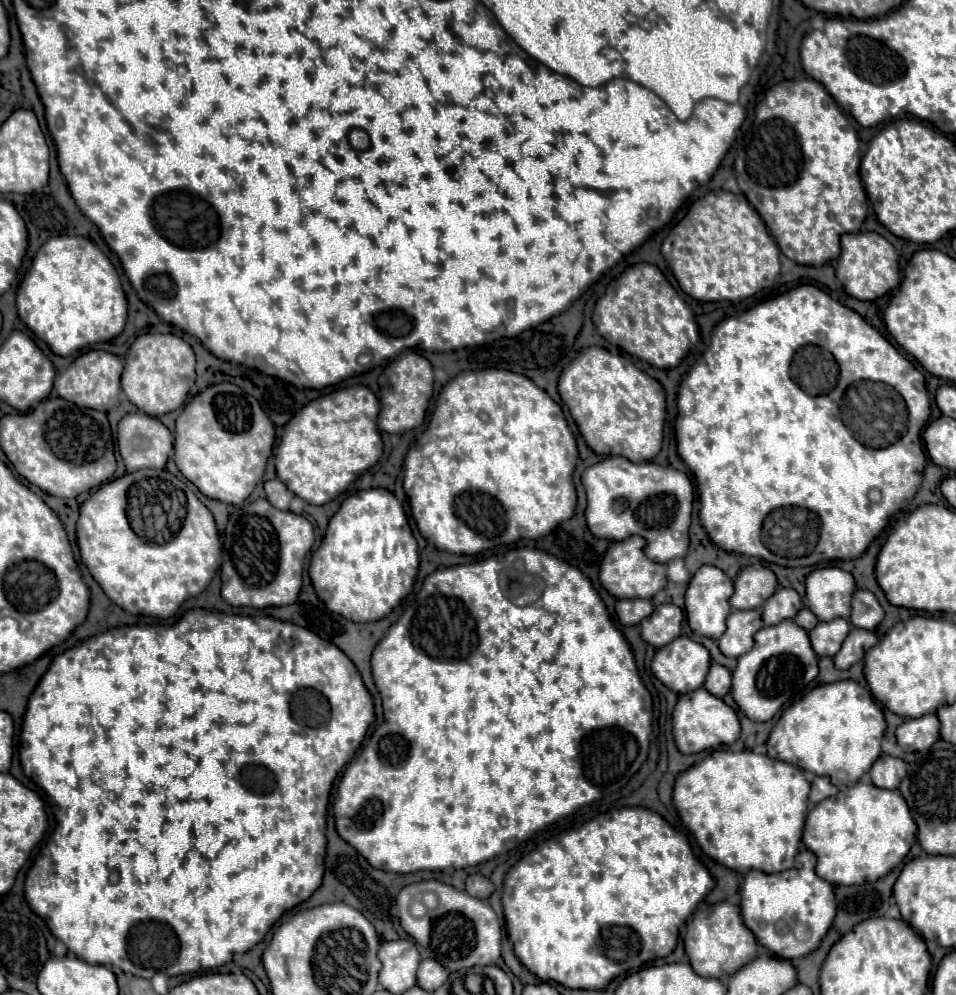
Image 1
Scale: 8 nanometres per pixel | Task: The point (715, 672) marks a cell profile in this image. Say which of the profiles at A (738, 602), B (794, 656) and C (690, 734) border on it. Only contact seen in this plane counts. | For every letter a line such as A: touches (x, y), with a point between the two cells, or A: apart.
A: apart
B: touches (731, 681)
C: touches (711, 692)

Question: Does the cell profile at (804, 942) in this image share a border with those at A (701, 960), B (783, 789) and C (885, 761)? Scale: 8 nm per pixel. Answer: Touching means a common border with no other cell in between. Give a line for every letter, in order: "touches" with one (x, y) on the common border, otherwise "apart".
A: touches (747, 926)
B: touches (773, 872)
C: apart

